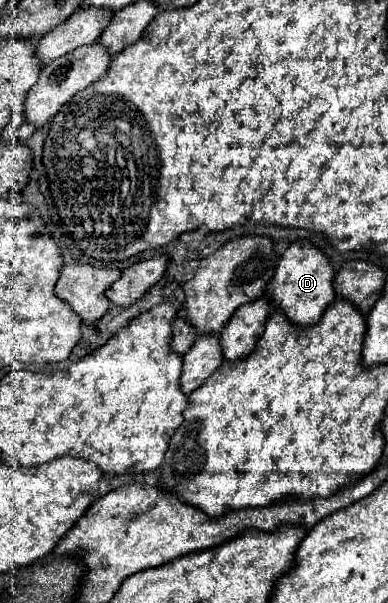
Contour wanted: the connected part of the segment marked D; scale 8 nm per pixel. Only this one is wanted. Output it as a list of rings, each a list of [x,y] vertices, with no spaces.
[[[295,240],[279,258],[275,276],[267,284],[267,292],[271,294],[271,302],[275,302],[275,306],[283,310],[293,324],[311,326],[319,322],[327,306],[331,306],[331,302],[335,300],[335,288],[331,286],[333,278],[335,270],[329,258],[313,242]]]

